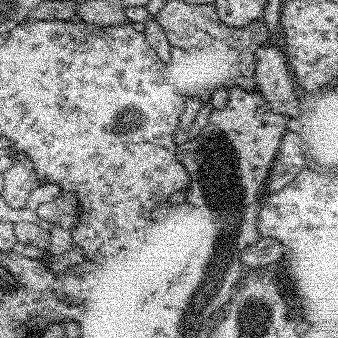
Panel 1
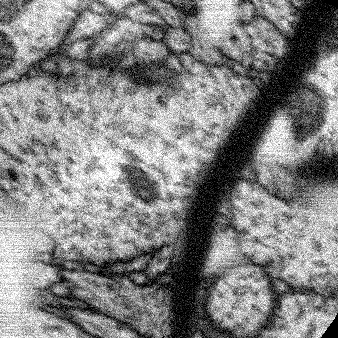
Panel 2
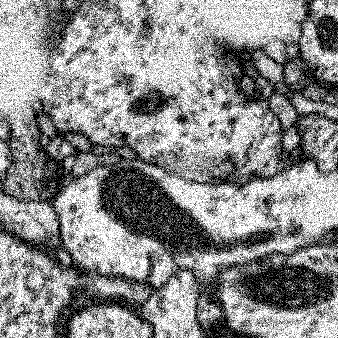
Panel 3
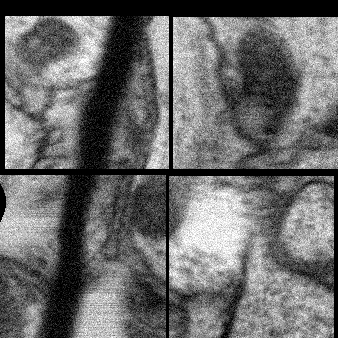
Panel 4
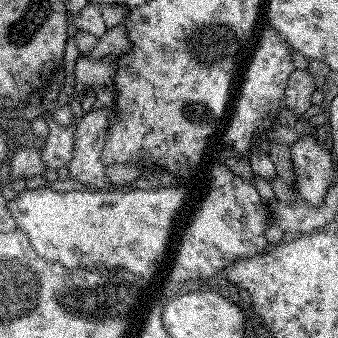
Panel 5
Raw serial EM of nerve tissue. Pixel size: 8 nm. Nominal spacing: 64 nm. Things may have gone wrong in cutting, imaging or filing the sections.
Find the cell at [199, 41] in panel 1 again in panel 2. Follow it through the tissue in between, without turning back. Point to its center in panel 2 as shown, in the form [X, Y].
[158, 309]

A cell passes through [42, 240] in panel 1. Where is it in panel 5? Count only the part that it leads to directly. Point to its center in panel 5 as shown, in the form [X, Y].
[84, 42]

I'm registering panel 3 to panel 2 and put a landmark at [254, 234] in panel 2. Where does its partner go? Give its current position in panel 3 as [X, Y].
[161, 305]

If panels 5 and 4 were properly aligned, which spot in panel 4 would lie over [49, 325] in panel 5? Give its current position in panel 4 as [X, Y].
[291, 37]

